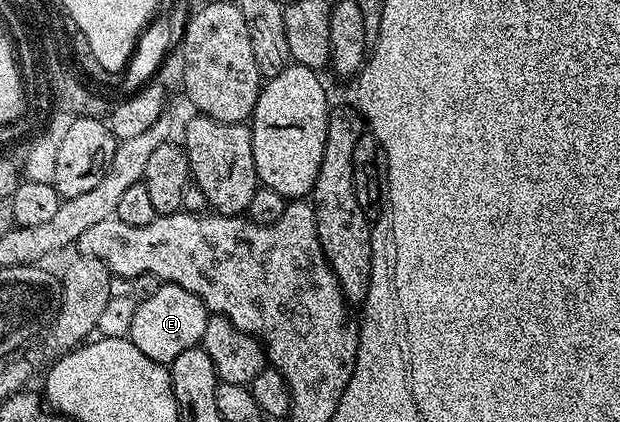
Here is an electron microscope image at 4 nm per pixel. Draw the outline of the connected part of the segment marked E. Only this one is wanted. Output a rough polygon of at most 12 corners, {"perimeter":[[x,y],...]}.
{"perimeter":[[160,284],[131,314],[129,337],[169,364],[202,343],[209,311]]}

